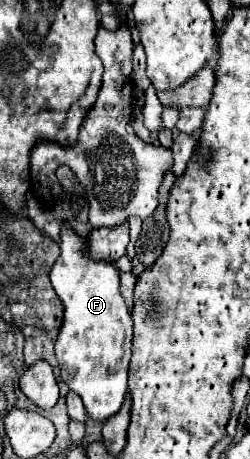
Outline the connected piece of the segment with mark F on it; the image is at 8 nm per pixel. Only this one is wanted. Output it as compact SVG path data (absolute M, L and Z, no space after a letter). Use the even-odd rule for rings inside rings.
M62 225L60 231L60 257L50 271L50 281L64 303L64 323L56 341L56 359L60 363L62 381L76 391L86 411L96 421L106 421L110 415L118 413L128 391L128 363L132 351L132 317L120 295L120 269L110 261L94 261L88 257L88 239L80 237L72 227Z

